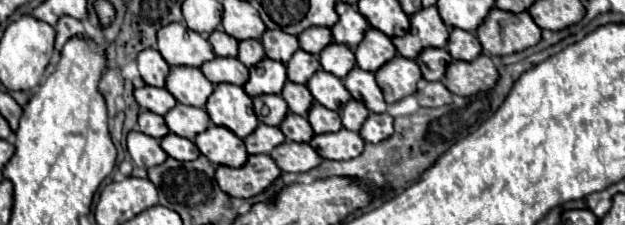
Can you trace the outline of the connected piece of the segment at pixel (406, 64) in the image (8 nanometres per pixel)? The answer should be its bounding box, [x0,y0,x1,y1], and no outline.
[374,55,422,103]

